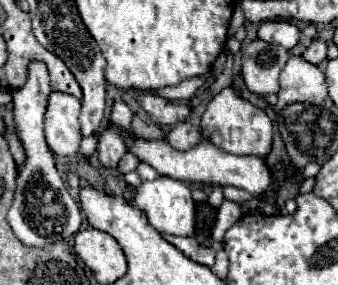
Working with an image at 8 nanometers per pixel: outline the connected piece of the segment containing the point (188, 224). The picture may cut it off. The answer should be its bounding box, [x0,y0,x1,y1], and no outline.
[135,176,195,236]

